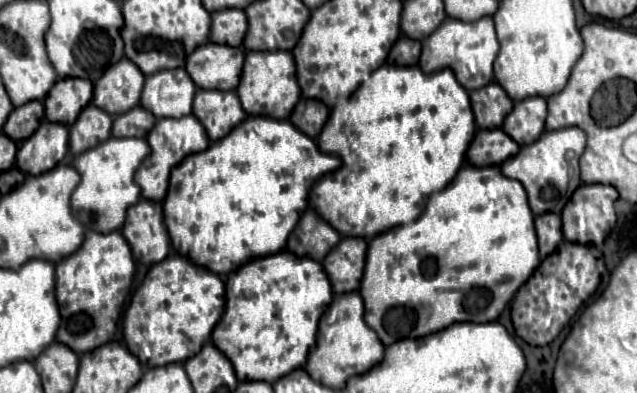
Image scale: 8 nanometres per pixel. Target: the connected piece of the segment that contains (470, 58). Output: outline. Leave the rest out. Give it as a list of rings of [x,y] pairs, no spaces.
[[[484,16],[476,22],[460,22],[454,18],[446,18],[422,44],[420,68],[424,72],[436,72],[442,68],[450,68],[458,82],[466,90],[476,90],[492,82],[492,64],[498,56],[498,40],[494,32],[492,16]]]

